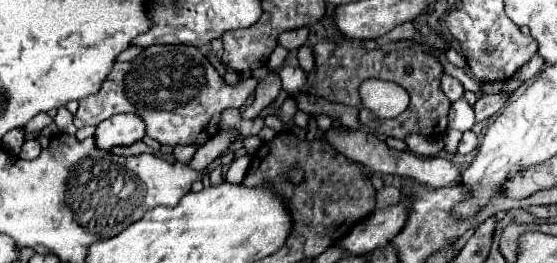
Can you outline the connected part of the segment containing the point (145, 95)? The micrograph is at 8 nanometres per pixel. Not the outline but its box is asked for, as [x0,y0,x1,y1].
[73,46,255,146]

